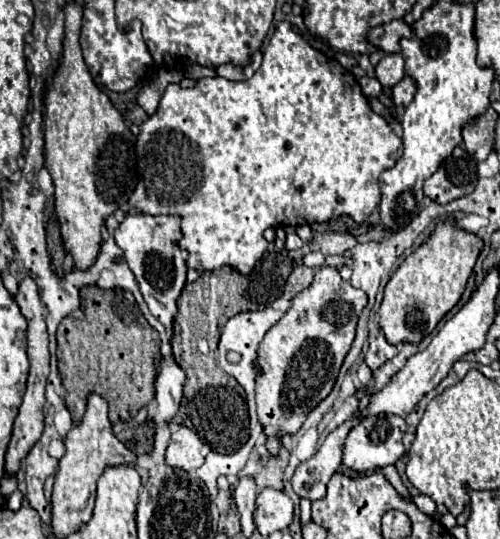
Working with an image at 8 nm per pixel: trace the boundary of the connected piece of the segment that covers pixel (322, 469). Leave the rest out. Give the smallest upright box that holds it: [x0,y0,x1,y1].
[292,418,358,502]

